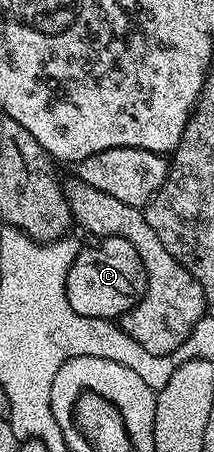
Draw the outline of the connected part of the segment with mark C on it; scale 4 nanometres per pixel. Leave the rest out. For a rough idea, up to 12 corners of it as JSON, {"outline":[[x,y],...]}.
{"outline":[[129,241],[84,246],[67,270],[67,300],[115,321],[147,292]]}

